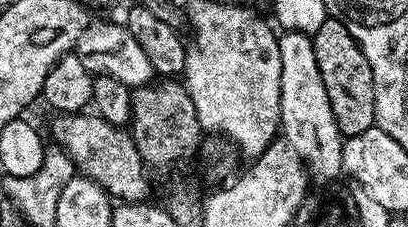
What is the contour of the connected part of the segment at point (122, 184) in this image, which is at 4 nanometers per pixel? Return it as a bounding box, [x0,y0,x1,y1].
[54,112,151,202]

